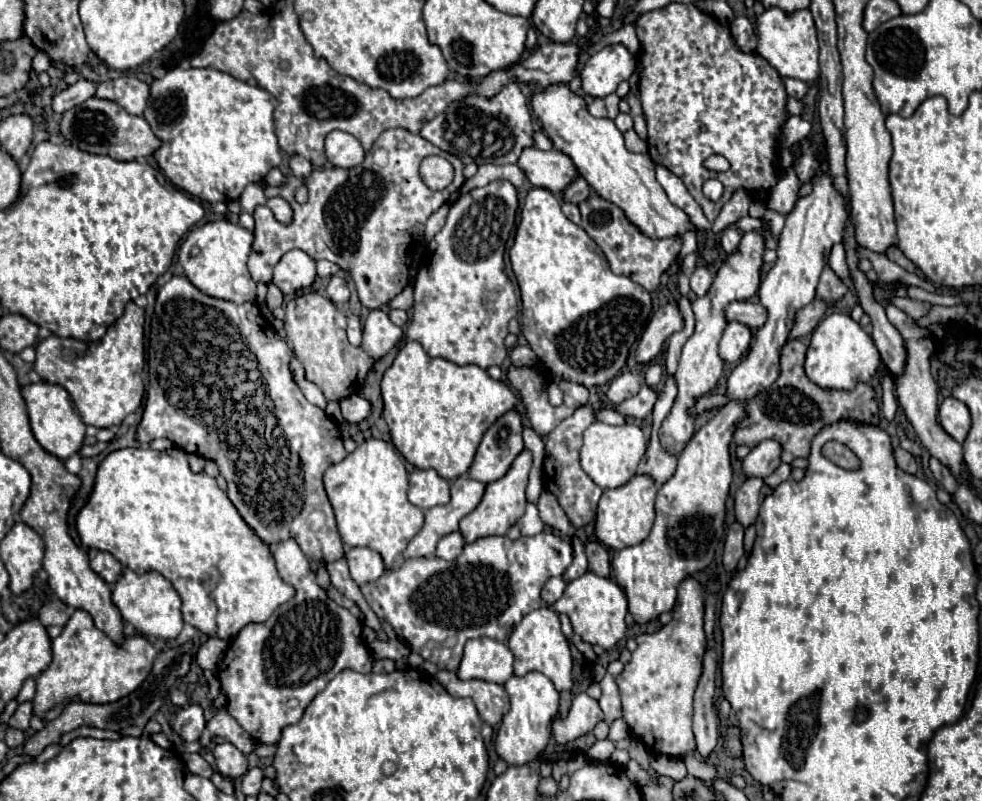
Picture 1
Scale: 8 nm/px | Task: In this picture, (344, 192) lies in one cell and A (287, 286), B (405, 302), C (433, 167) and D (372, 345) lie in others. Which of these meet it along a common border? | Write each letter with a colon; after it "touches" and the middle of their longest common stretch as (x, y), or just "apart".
A: touches (289, 251)
B: touches (396, 295)
C: touches (442, 157)
D: touches (377, 308)

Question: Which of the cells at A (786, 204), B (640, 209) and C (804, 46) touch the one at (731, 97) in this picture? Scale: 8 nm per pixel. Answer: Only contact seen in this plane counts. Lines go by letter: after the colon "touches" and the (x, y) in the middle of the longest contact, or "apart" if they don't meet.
A: touches (774, 186)
B: touches (651, 159)
C: touches (769, 63)

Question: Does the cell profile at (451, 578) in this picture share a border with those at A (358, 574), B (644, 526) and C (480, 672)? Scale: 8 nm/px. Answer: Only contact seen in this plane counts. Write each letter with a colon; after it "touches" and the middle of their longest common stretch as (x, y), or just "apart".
A: touches (374, 580)
B: apart
C: touches (477, 637)

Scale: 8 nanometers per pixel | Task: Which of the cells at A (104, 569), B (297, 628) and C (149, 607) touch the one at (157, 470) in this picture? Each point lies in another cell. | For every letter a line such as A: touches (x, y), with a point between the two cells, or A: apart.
A: touches (110, 553)
B: touches (279, 605)
C: touches (168, 581)

